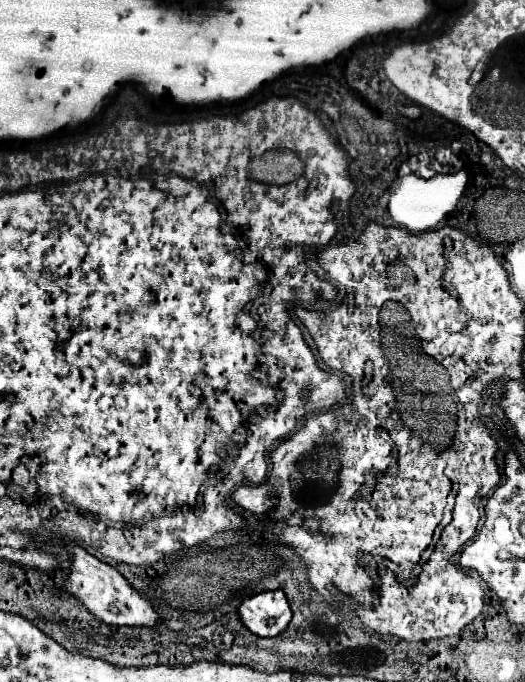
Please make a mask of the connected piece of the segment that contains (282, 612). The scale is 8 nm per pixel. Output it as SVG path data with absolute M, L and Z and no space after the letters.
M282 589L268 591L266 597L250 597L238 611L242 623L258 637L276 637L292 621L292 611Z

